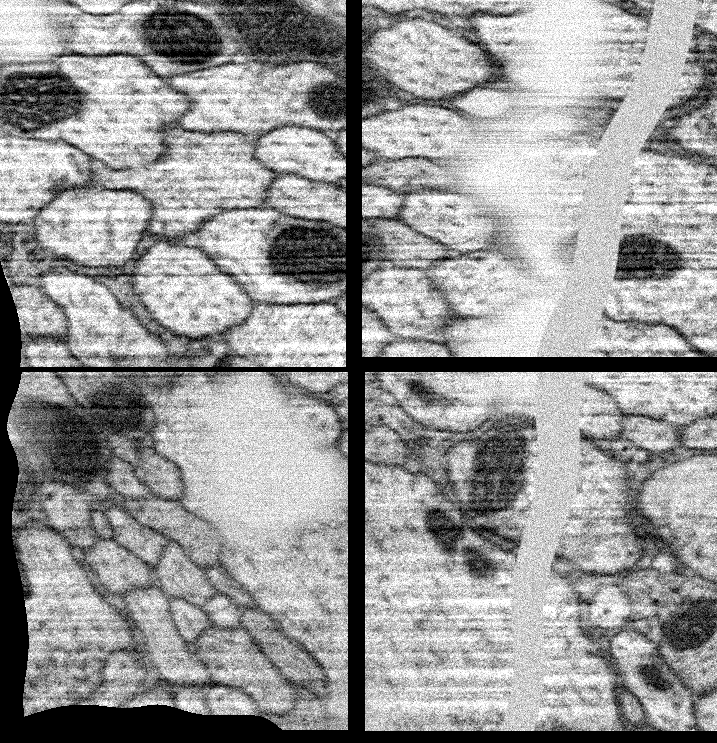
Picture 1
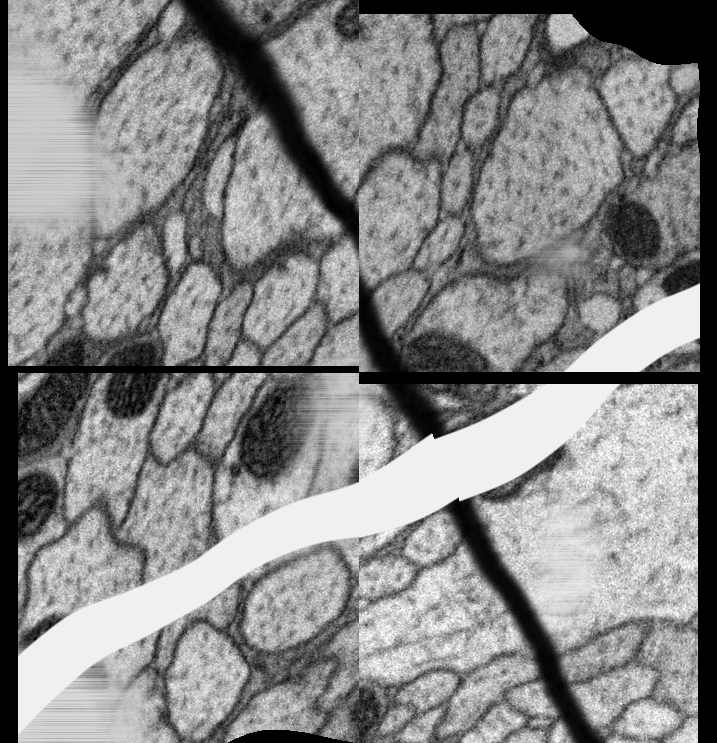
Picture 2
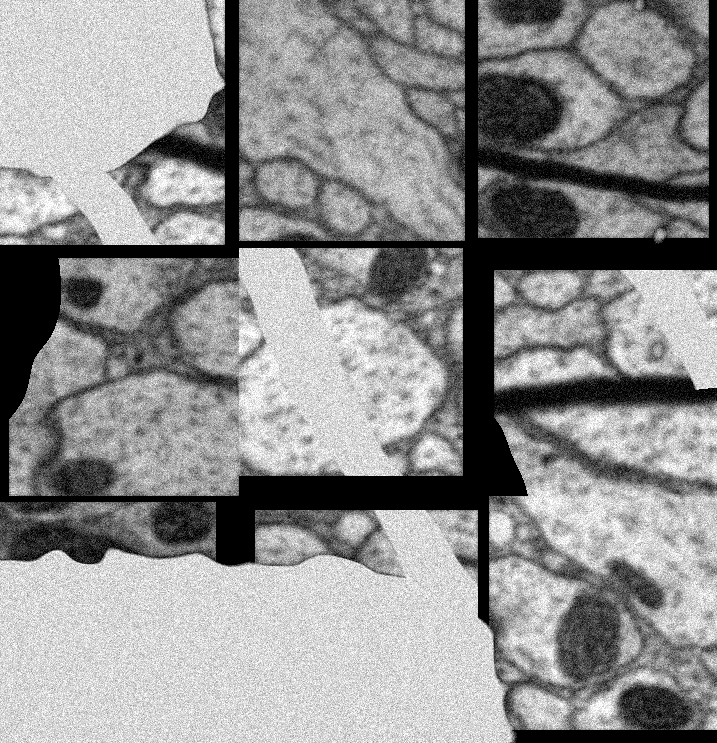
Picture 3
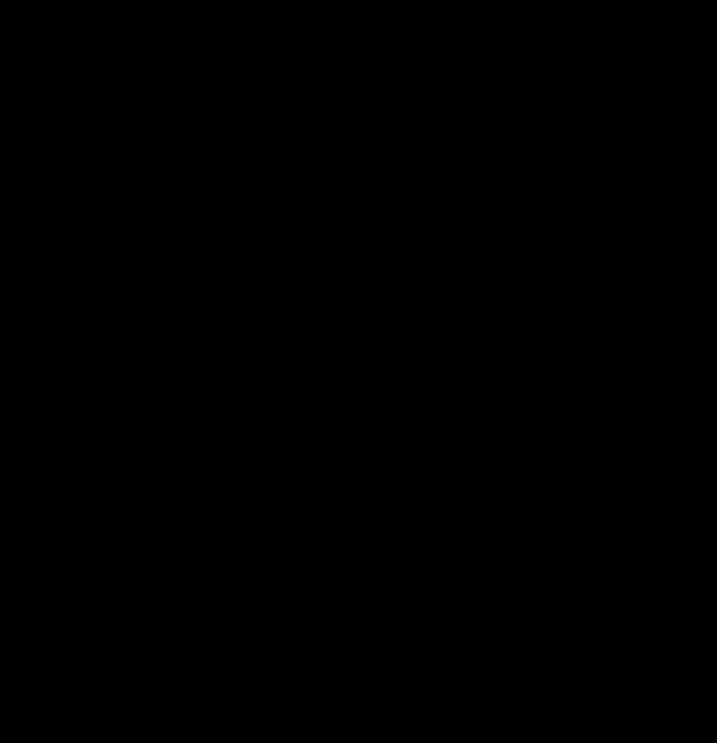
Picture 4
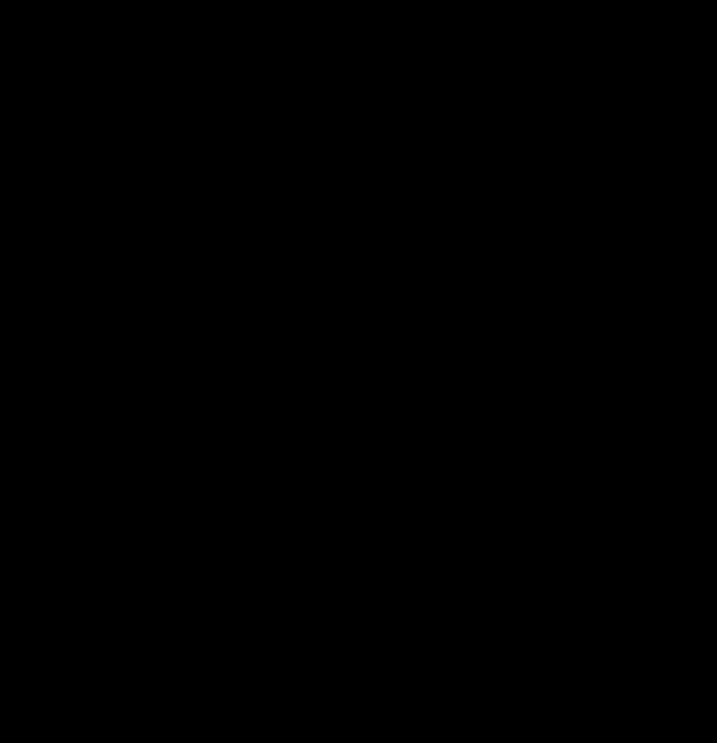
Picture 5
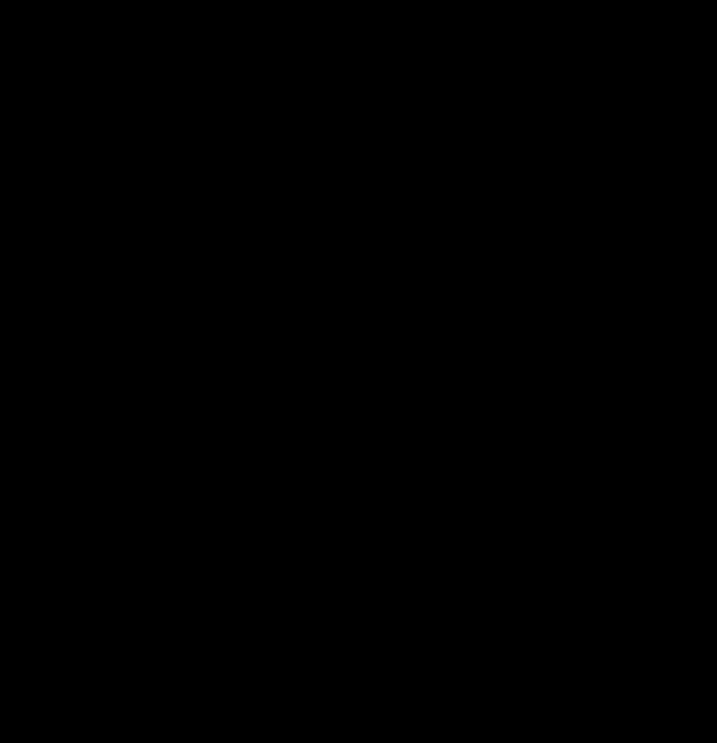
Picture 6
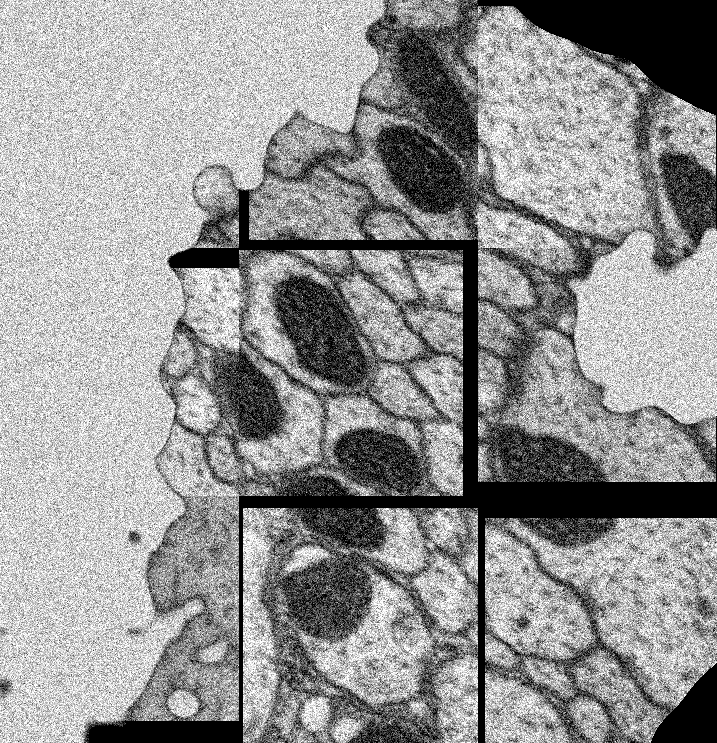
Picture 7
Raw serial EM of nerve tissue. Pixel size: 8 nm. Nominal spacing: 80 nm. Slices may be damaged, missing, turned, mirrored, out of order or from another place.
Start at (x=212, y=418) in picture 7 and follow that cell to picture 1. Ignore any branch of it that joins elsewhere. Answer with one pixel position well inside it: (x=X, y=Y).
(x=312, y=423)

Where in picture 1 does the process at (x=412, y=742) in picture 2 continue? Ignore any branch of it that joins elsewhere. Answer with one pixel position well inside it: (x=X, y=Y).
(x=122, y=479)

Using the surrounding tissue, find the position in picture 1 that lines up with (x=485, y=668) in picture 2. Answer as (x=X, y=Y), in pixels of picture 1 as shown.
(x=186, y=507)

